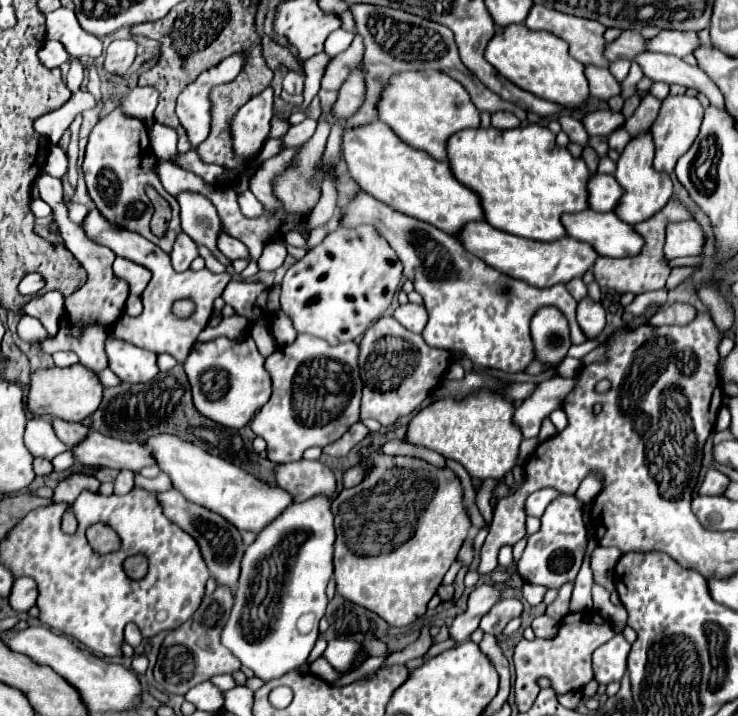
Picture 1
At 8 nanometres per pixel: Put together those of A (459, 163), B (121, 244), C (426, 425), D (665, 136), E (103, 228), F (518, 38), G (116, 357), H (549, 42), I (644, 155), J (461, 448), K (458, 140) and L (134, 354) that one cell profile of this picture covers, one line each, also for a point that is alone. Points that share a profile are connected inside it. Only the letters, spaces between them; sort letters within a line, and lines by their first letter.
A K
B E
C J
D
F H
G L
I

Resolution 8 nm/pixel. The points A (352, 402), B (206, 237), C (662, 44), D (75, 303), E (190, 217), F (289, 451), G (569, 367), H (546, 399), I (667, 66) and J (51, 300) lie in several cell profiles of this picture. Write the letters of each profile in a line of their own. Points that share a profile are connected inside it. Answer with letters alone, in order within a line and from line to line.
A F
B E
C
D
G
H
I
J

